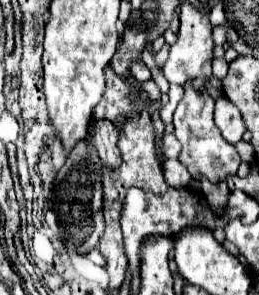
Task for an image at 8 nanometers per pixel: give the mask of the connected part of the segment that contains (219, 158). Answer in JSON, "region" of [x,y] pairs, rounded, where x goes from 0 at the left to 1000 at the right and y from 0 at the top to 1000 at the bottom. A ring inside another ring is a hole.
{"region":[[[737,281],[707,288],[714,322],[691,342],[676,390],[668,390],[668,431],[676,431],[676,464],[699,478],[707,512],[691,525],[691,546],[730,573],[737,600],[792,593],[815,620],[869,614],[876,600],[915,586],[915,566],[931,553],[931,532],[907,505],[907,492],[876,485],[861,458],[838,444],[838,424],[822,417],[822,356],[830,342],[799,315],[799,302],[745,302]]]}

